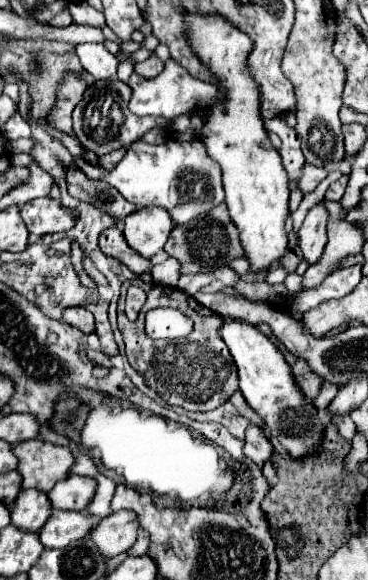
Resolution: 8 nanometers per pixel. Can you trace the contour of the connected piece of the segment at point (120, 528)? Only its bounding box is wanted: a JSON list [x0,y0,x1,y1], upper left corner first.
[91,509,139,557]

